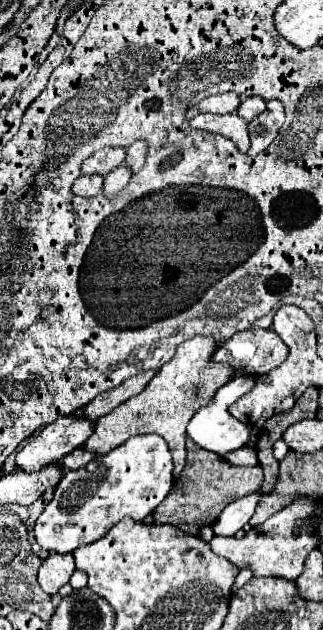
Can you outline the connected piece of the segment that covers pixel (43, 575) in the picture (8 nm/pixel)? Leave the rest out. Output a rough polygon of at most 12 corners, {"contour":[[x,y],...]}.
{"contour":[[52,553],[38,569],[48,595],[68,583],[74,555]]}

